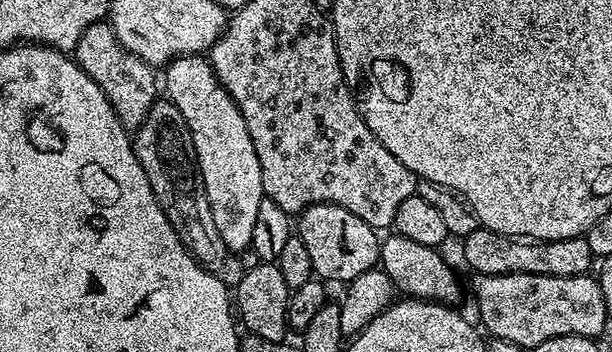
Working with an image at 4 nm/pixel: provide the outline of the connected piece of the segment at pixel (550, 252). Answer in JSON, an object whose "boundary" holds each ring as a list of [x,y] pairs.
{"boundary":[[[481,226],[475,228],[469,236],[463,237],[462,244],[464,244],[465,262],[473,268],[473,273],[482,276],[542,274],[543,276],[570,278],[591,273],[594,268],[590,242],[584,236],[561,240],[529,240],[518,236],[498,234],[494,230]]]}

